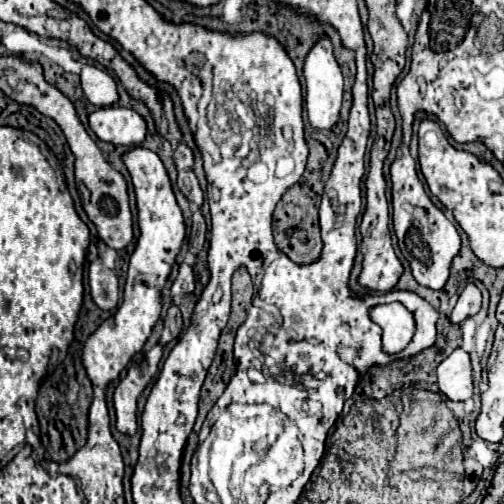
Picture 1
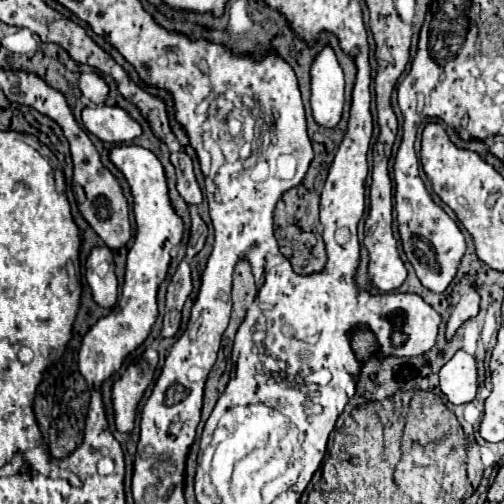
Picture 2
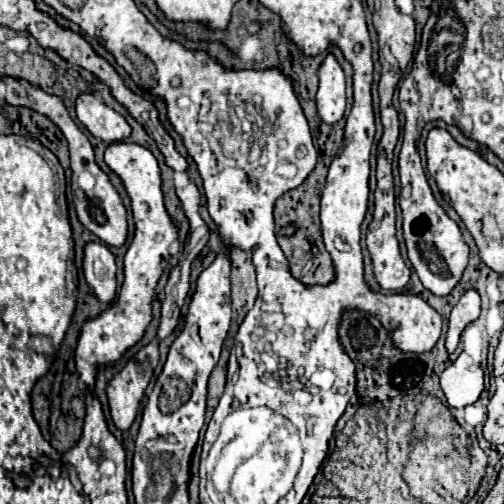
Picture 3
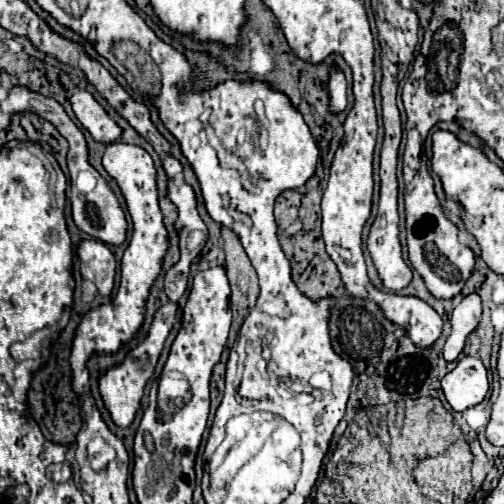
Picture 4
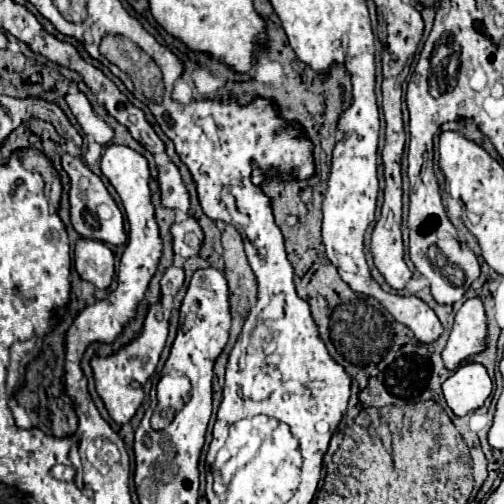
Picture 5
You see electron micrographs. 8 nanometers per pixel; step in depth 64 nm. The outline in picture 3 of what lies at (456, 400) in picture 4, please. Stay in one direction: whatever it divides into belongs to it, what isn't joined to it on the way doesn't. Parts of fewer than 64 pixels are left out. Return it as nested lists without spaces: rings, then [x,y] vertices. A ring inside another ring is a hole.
[[[462,352],[440,376],[442,392],[452,408],[474,404],[484,392],[484,372],[480,362]]]

